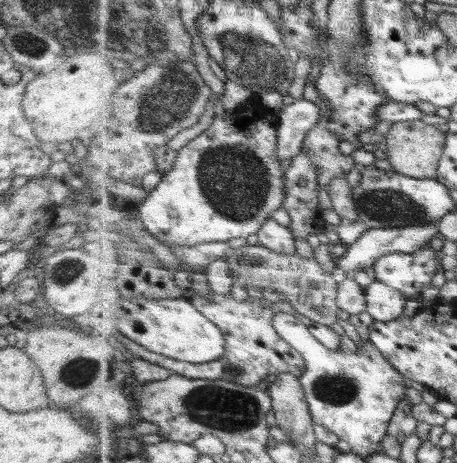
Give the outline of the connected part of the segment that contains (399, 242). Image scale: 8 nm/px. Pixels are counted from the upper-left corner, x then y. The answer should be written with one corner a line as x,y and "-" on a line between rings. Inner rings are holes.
439,222
429,224
410,224
404,227
395,228
372,228
368,229
352,245
348,246
344,255
337,260
337,267
346,271
348,277
353,277
360,269
374,267
375,263
385,255
396,251
414,253
420,251
422,247
428,245
434,237
441,236

